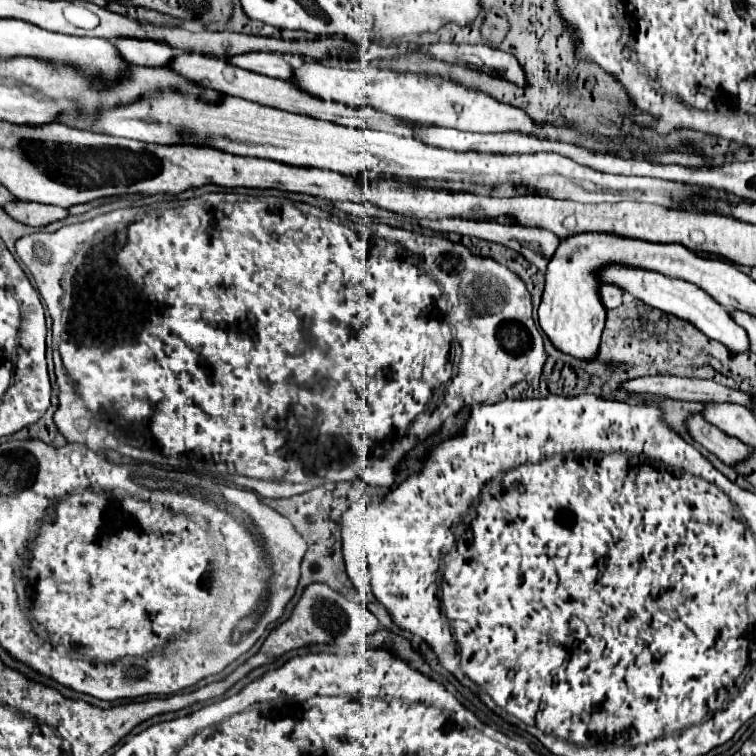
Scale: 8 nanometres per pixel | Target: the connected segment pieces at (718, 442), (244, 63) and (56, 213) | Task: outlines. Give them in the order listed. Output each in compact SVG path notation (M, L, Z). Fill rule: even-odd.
M701 415L689 417L689 431L697 443L701 443L707 451L715 453L725 465L737 465L741 461L747 461L751 455L751 447L735 437L721 433L721 429L705 421Z
M243 53L243 55L229 57L229 63L275 79L289 81L289 77L293 77L293 67L285 61L283 55L277 53Z
M19 201L19 203L9 203L5 207L7 215L23 225L29 227L45 227L49 223L55 223L59 219L67 217L67 209L55 207L55 205L41 205L41 203L29 203L29 201Z

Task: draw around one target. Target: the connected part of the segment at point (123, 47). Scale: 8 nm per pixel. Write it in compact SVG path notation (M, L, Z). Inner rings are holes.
M117 39L113 43L129 63L143 65L143 67L167 67L169 61L173 61L173 57L177 55L175 49L157 41Z

